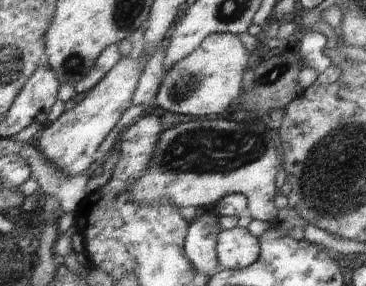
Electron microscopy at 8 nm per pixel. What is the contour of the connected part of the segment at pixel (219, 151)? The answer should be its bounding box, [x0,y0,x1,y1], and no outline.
[132,117,283,224]

